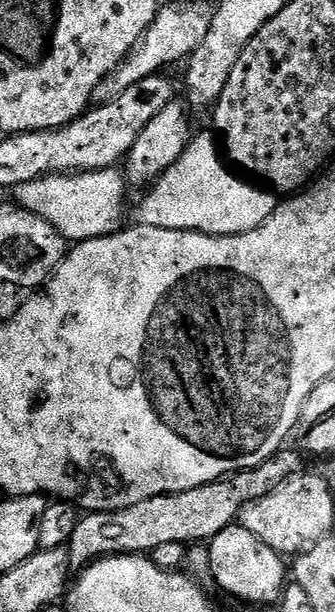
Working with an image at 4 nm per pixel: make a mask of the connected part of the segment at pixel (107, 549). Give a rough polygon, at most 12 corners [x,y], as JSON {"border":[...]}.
{"border":[[294,466],[251,470],[79,517],[70,565],[204,544]]}

